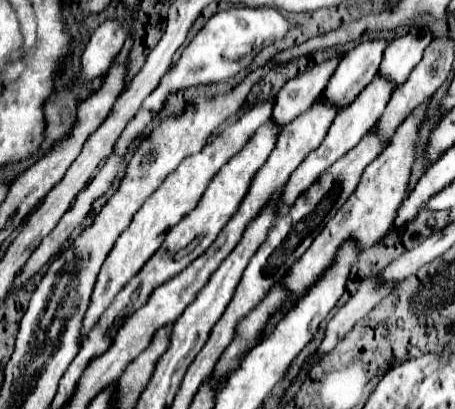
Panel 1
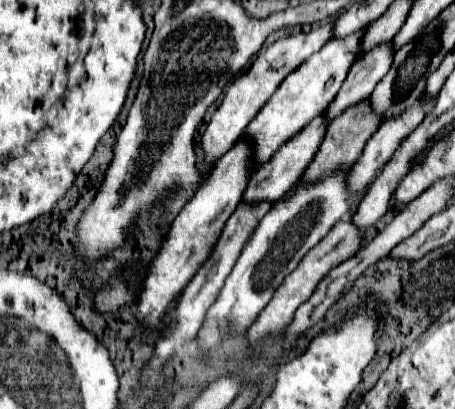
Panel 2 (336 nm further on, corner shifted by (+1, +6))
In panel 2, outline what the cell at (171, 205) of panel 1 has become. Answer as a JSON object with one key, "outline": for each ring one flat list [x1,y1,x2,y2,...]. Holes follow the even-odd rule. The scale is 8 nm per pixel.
{"outline":[[327,22,327,26,319,26,311,32,303,32,303,34,295,34,295,36,277,40,263,54,259,54,255,58,253,66,227,88,221,106,213,114,205,134,201,138,201,148,205,154,205,162,209,166,213,166,217,162,217,158,223,156,223,152,229,152,233,148,233,144,239,138,239,134,243,132,243,128,257,116,257,112,263,108,263,104,279,88,283,78,287,74,291,74,295,68,299,68,311,54,315,54,317,50,323,48,323,44,331,38,331,28,333,28,333,22]]}

